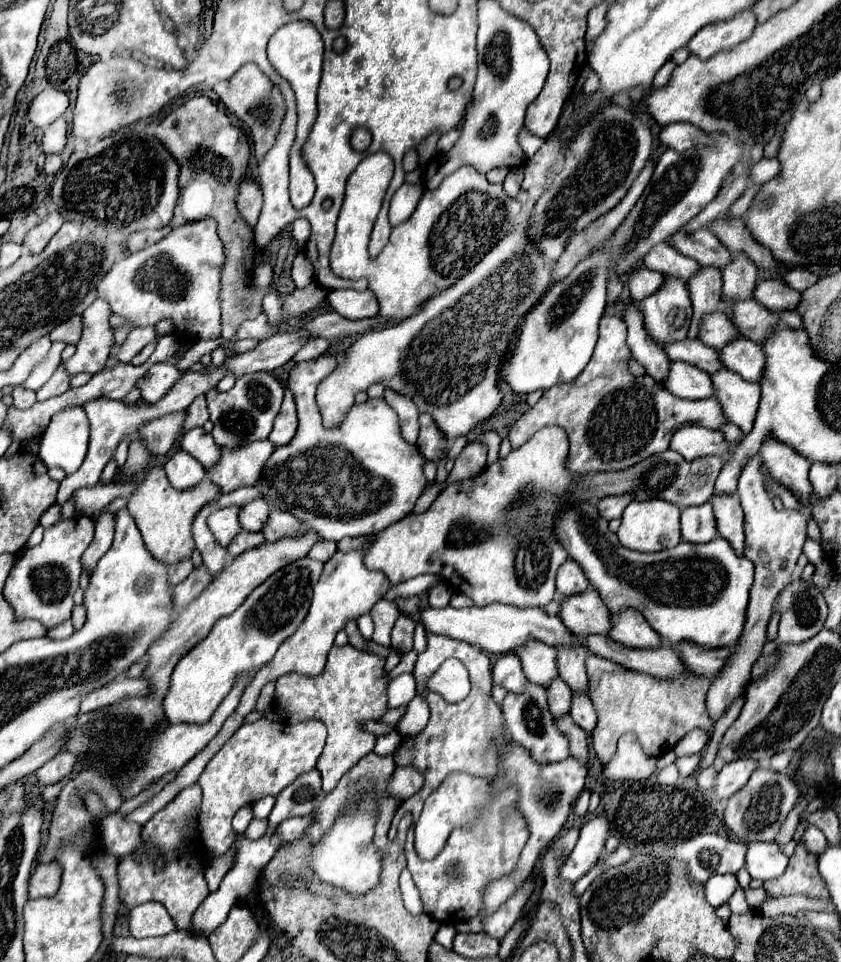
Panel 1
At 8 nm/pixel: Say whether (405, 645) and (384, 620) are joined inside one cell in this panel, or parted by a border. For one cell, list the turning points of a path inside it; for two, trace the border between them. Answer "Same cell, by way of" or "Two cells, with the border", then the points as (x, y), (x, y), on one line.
Two cells, with the border (391, 646), (391, 632), (394, 628), (394, 623), (396, 623), (398, 617), (401, 614)

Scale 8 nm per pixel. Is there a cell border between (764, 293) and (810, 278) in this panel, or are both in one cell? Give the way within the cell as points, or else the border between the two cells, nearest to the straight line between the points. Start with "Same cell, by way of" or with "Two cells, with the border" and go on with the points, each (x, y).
Two cells, with the border (781, 276), (783, 280), (792, 289), (803, 292)

